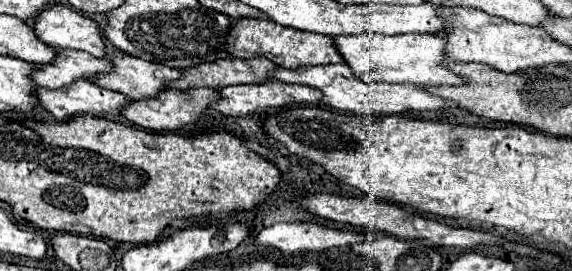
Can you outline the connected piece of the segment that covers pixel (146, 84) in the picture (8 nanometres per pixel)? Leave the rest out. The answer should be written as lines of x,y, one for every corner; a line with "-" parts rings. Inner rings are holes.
117,55
113,61
115,61
115,73
111,73
111,77
103,77
99,85
107,85
107,89
125,93
131,99
157,97
159,93
167,91
169,81
181,77
179,69
143,61
131,55

